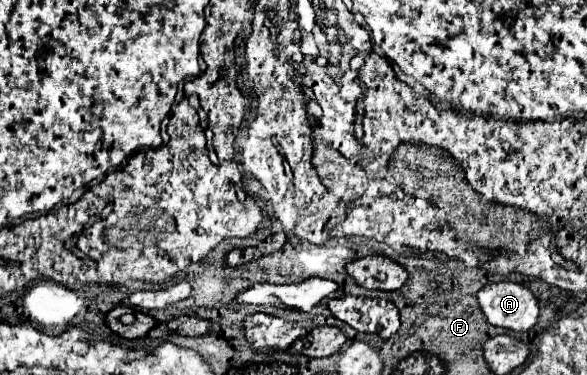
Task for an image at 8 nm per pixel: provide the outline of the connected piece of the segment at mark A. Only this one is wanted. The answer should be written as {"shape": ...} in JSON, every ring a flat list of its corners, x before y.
{"shape":[[487,284,475,294,475,298,491,326,499,326,513,332,525,332,537,322,537,298,523,284]]}

